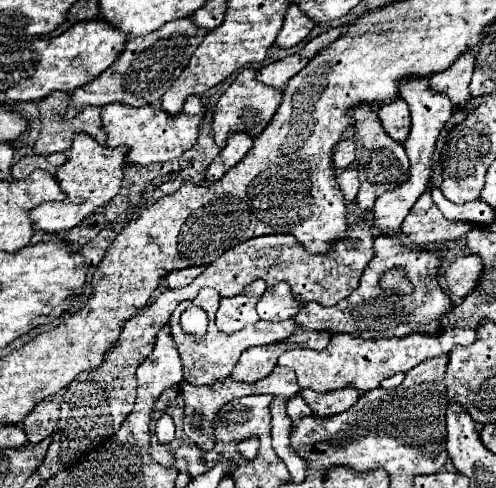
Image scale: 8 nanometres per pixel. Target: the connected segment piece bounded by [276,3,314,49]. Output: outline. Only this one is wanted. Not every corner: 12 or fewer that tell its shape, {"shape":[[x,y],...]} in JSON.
{"shape":[[288,7],[276,37],[282,49],[296,47],[314,23],[296,7]]}

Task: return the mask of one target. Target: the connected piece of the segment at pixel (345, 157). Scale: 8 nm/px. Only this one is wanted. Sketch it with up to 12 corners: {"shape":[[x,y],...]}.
{"shape":[[354,139],[336,145],[332,161],[338,169],[348,169],[356,161]]}

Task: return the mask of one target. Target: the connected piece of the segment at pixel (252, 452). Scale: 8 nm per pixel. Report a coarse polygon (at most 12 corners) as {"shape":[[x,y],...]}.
{"shape":[[254,437],[240,443],[244,459],[254,459],[258,453],[258,441]]}

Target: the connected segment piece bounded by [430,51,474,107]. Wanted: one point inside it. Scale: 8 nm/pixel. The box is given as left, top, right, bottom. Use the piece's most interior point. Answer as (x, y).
(453, 82)

